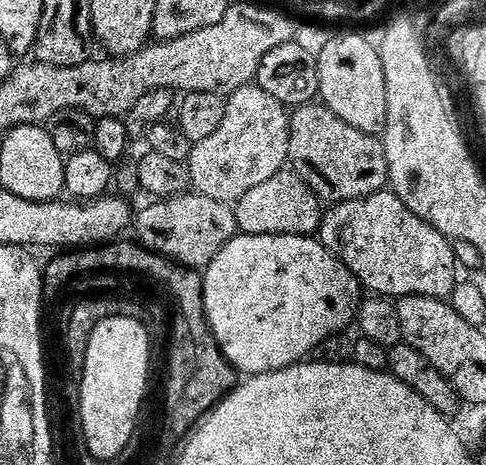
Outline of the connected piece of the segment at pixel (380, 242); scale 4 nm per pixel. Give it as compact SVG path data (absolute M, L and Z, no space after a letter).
M393 191L375 193L372 197L362 197L359 201L340 201L332 204L323 214L319 225L318 240L338 261L345 263L349 271L359 280L364 290L372 289L372 294L384 299L401 297L450 298L455 290L455 249L456 246L440 235L428 221L422 221Z

